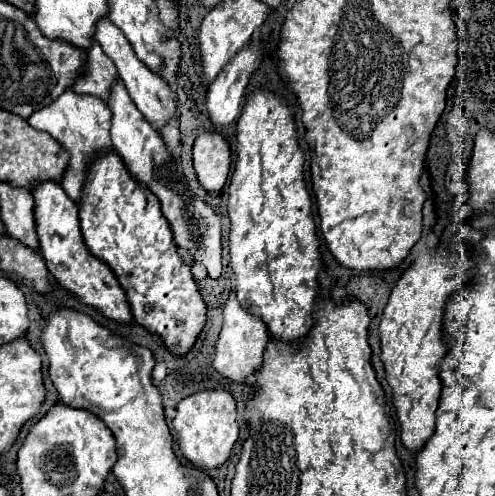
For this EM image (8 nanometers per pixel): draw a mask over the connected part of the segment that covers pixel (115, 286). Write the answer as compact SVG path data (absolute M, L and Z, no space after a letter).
M40 181L30 187L30 193L34 197L34 219L36 219L36 235L40 243L40 255L46 261L48 271L54 275L54 279L66 287L68 291L76 293L82 303L96 307L102 311L108 319L128 323L132 319L130 305L126 301L126 293L116 281L116 275L112 269L90 255L82 231L80 231L80 219L78 219L78 205L72 201L60 183L56 181Z

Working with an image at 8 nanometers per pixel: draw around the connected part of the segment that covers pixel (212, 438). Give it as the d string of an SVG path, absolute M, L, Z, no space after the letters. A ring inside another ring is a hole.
M206 389L194 395L184 397L176 407L176 417L172 427L178 435L178 445L184 457L196 465L214 469L220 467L228 457L238 439L238 423L236 423L236 401L230 391L224 389Z

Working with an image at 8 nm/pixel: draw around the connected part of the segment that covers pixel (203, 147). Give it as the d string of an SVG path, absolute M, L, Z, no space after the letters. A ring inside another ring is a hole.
M218 133L198 135L194 141L194 171L206 191L220 191L230 171L230 147Z

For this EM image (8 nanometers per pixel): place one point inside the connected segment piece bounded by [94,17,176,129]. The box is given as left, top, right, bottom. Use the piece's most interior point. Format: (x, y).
(153, 97)

